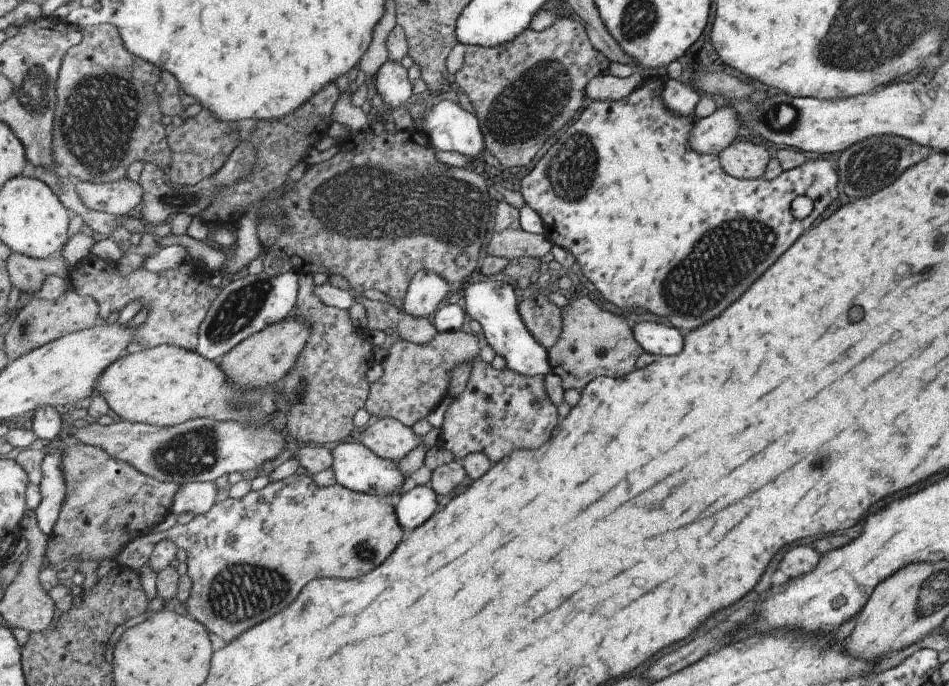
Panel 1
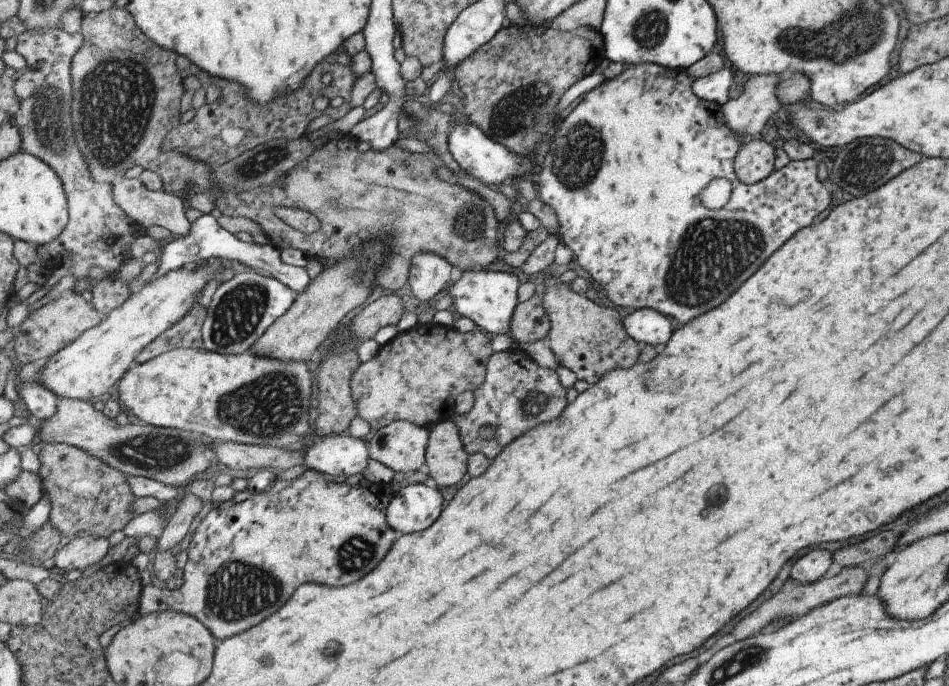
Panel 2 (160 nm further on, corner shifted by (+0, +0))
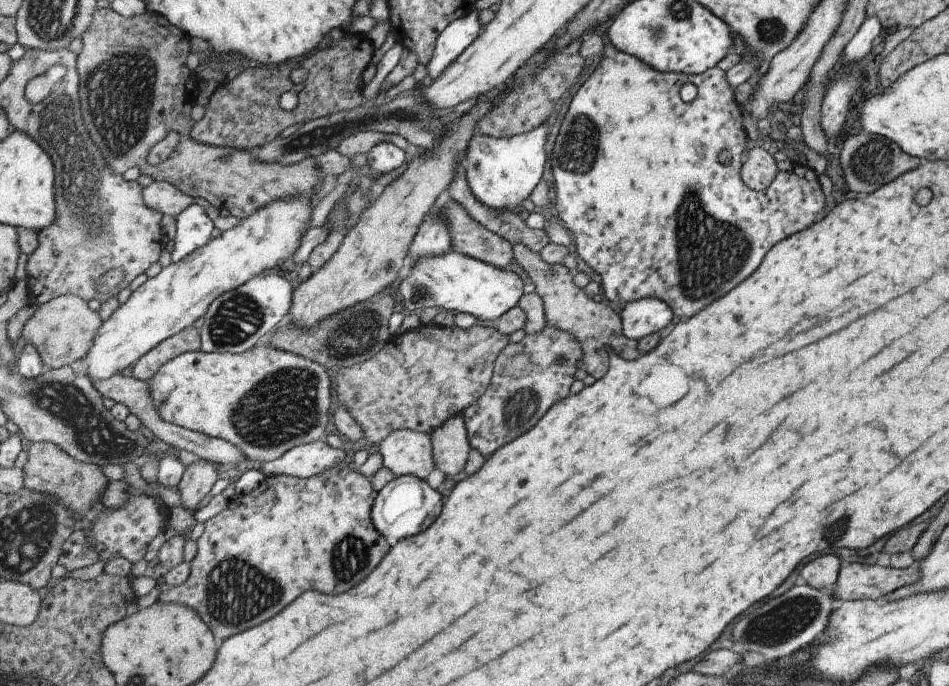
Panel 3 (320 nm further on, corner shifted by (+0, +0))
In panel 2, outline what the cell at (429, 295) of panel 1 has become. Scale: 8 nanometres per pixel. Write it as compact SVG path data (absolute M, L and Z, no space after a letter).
M421 251L413 258L408 284L419 300L436 300L446 292L456 274L455 267L444 256Z

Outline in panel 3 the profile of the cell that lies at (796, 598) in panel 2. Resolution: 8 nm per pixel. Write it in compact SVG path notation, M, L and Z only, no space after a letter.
M851 563L841 567L836 582L831 586L834 596L834 606L845 601L870 600L885 597L893 590L916 584L917 568L909 566L906 569L860 565Z

